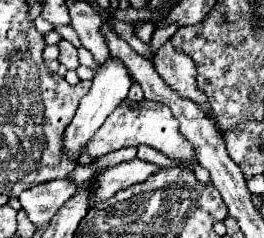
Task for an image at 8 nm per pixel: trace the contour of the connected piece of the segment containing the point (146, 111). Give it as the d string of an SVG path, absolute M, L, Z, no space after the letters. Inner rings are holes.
M124 100L121 102L120 106L108 116L100 130L96 132L96 136L90 140L86 152L90 156L104 156L104 154L120 150L124 146L138 146L138 144L148 144L148 146L160 150L162 154L166 154L168 158L188 160L190 164L198 164L196 154L192 154L192 146L188 146L188 140L180 134L178 122L172 116L172 112L168 110L168 106L148 102L148 100L142 100L142 102Z

